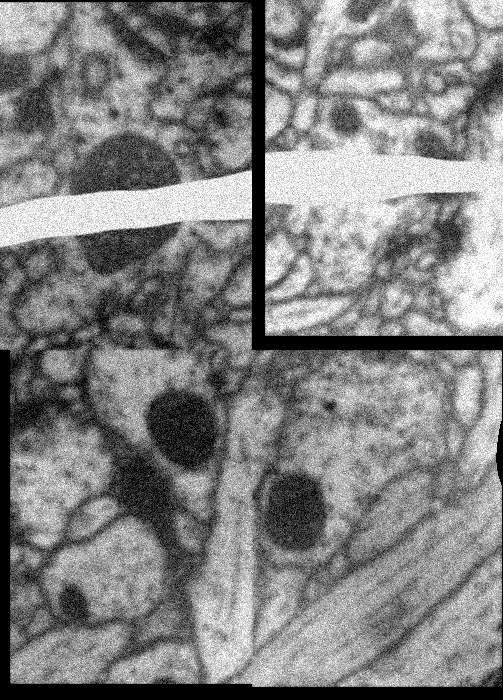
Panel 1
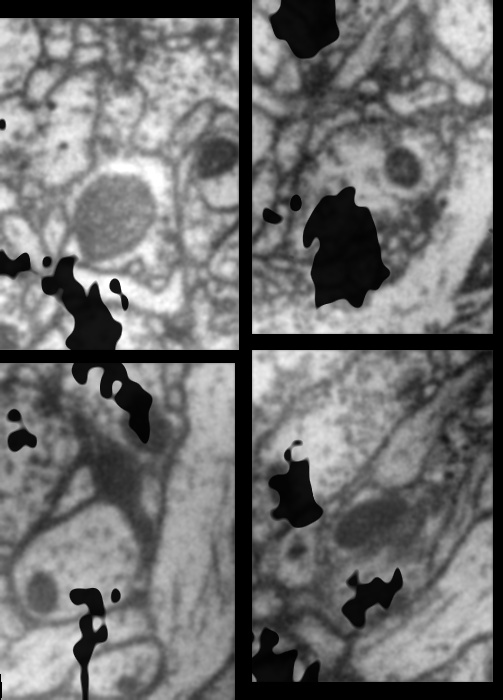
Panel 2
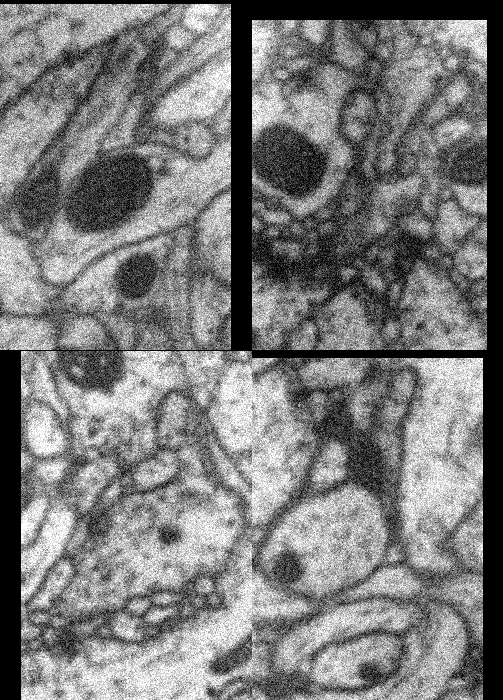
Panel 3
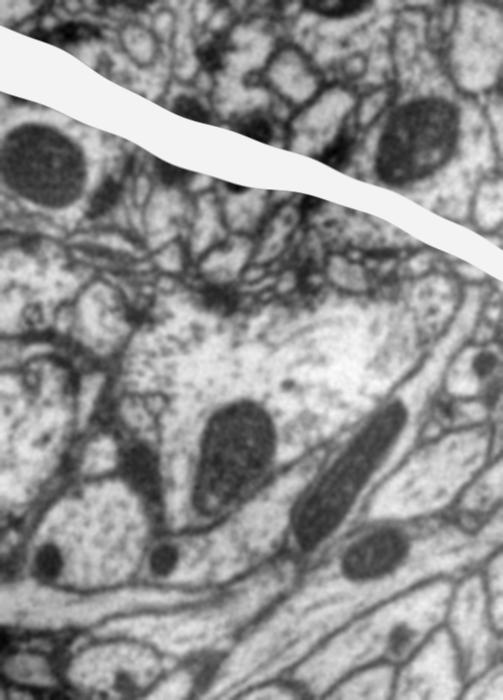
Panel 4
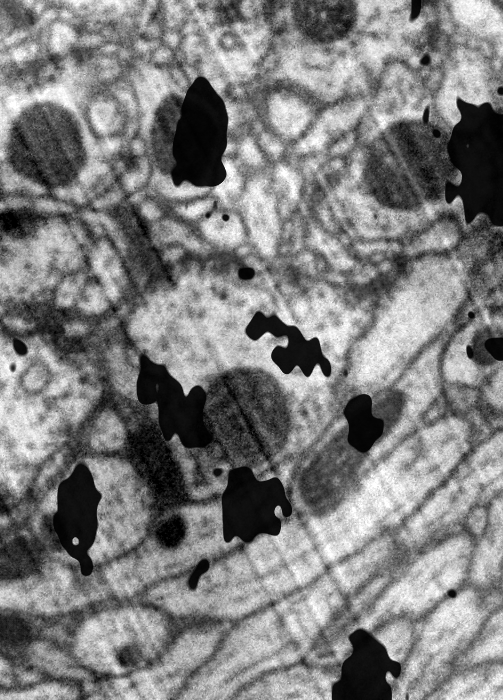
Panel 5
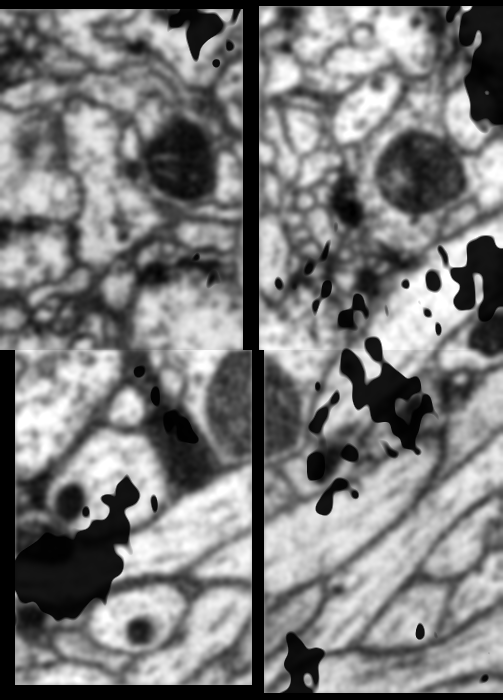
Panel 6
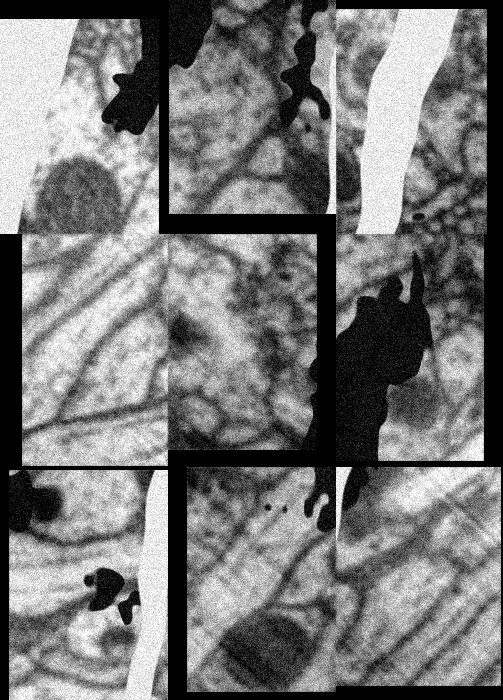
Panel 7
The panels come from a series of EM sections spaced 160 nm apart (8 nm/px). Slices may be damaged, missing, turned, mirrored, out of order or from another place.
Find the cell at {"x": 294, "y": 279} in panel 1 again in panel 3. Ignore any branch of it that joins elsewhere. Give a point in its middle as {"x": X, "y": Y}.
{"x": 61, "y": 575}

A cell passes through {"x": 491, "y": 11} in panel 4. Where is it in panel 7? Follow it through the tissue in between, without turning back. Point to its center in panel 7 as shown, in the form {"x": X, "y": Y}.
{"x": 461, "y": 357}

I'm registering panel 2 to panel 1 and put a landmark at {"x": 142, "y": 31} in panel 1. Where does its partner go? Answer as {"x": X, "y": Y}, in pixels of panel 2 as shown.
{"x": 130, "y": 63}

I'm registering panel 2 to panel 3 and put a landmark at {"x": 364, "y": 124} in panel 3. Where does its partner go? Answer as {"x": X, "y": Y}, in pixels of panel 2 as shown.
{"x": 116, "y": 121}

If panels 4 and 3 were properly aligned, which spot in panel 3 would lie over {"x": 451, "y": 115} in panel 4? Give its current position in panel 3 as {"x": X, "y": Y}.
{"x": 210, "y": 491}

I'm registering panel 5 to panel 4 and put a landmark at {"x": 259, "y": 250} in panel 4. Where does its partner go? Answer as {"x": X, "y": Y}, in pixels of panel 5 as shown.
{"x": 267, "y": 230}

